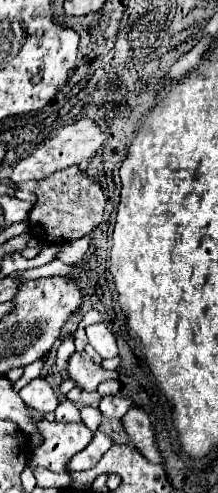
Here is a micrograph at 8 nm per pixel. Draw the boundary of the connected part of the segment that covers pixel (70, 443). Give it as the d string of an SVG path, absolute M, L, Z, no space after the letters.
M38 421L36 427L44 437L44 443L32 453L30 467L46 467L54 473L64 473L68 471L66 465L70 463L70 457L74 457L78 451L90 445L92 431L80 421L78 423Z

